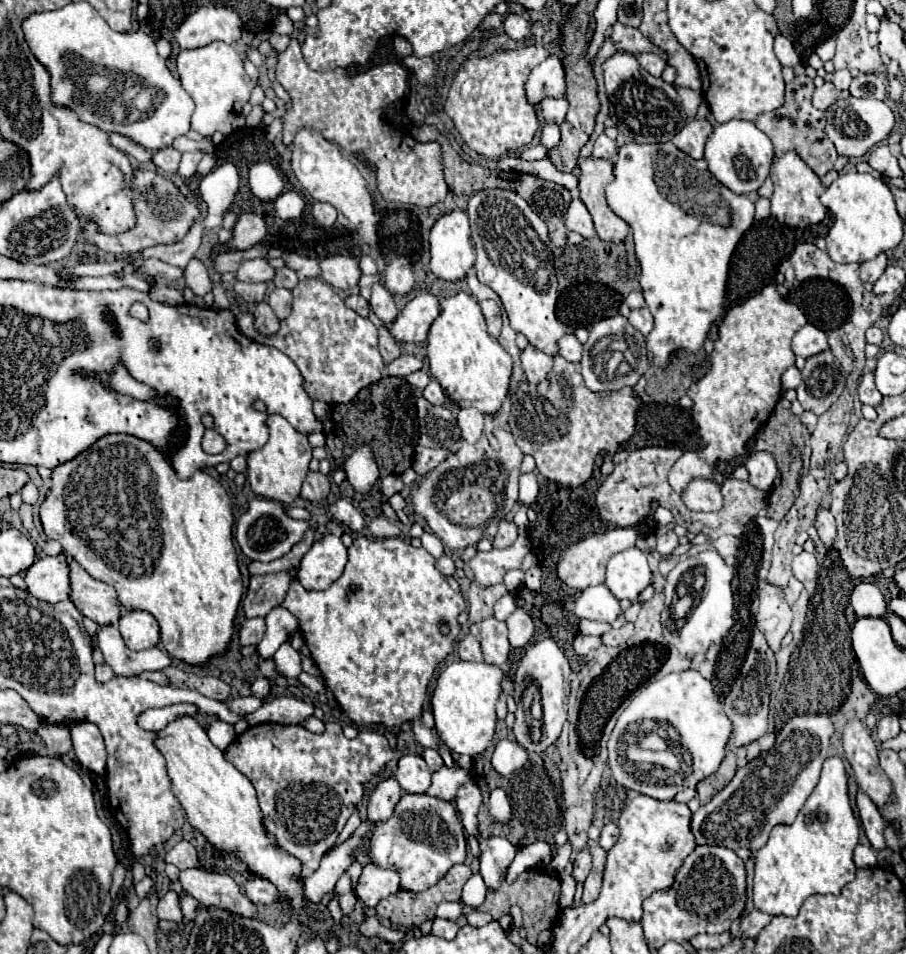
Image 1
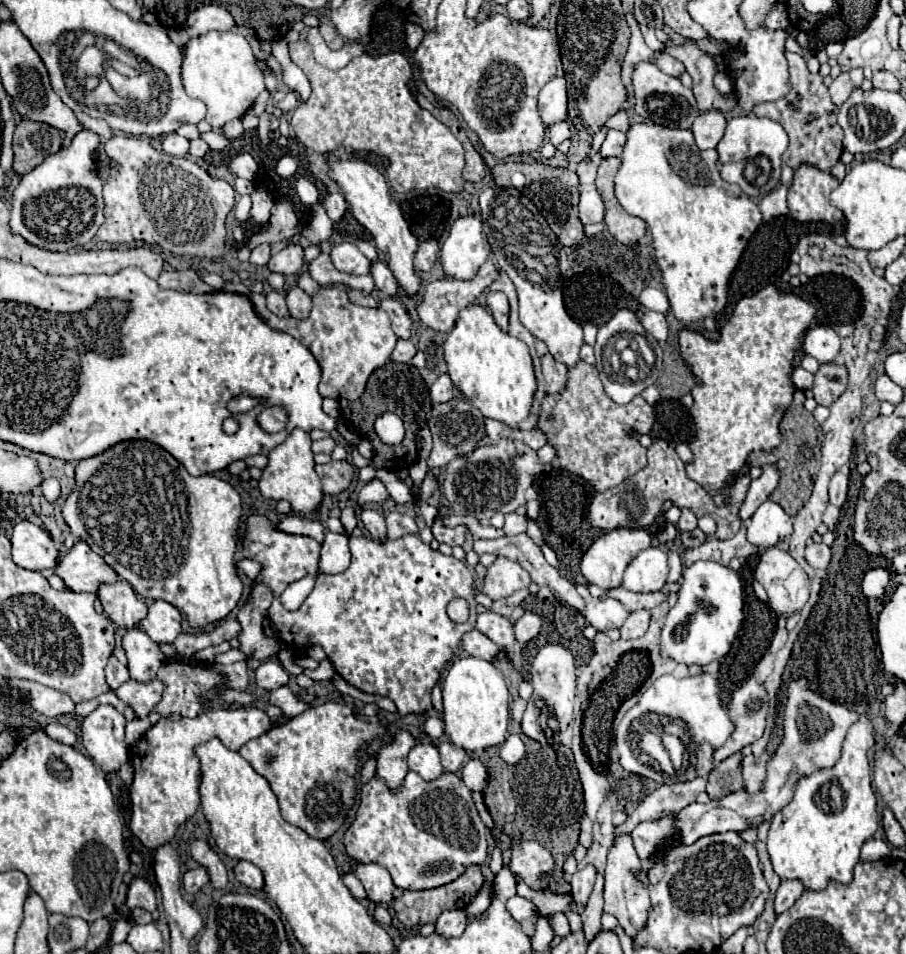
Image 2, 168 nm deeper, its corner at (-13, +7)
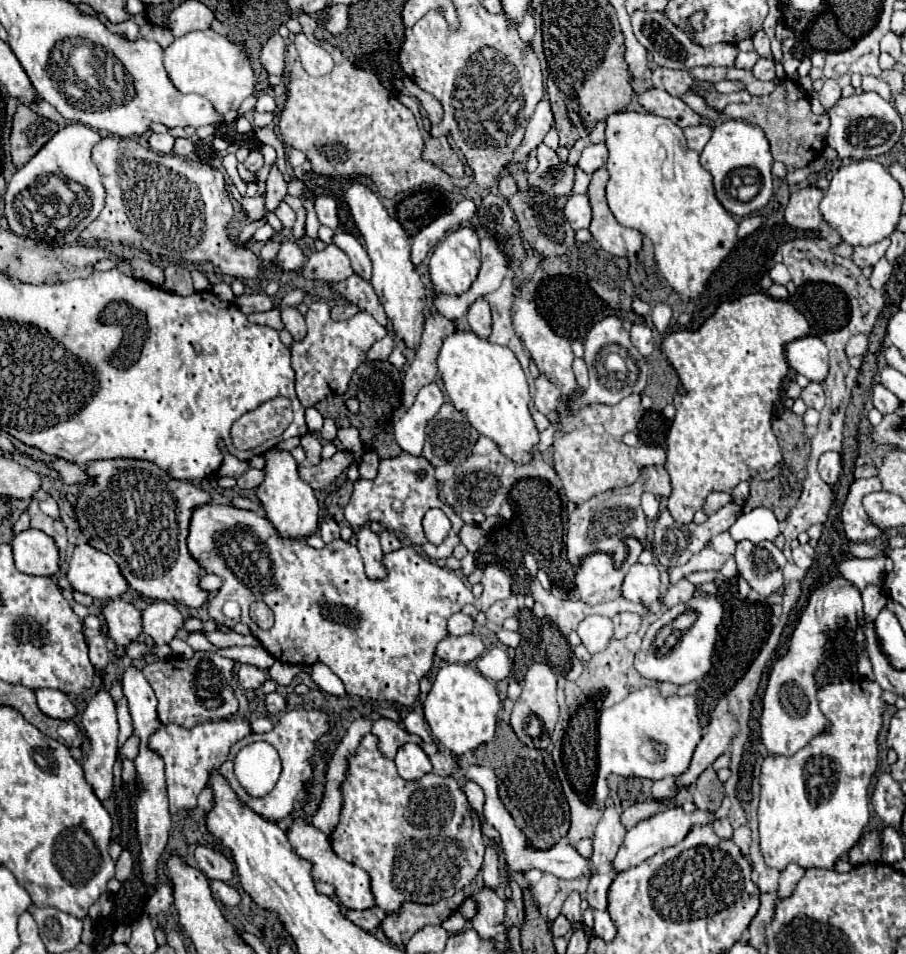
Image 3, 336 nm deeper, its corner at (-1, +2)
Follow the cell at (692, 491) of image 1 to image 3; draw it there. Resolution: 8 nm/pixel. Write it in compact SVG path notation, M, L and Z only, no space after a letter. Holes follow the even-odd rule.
M752 293L752 295L744 295L732 303L722 303L714 315L710 315L704 325L698 329L698 331L676 331L676 333L670 333L668 335L668 341L664 337L664 343L662 343L662 351L664 355L668 357L668 361L672 363L672 367L676 369L678 377L680 377L680 383L682 383L682 389L684 391L678 391L674 395L674 407L676 407L676 415L672 419L672 425L670 425L670 447L666 453L670 453L670 469L668 469L668 457L666 457L666 471L670 473L670 481L672 481L672 493L670 497L666 499L666 507L668 511L672 513L674 521L676 523L692 523L694 519L694 513L698 509L702 509L702 503L706 501L706 497L714 491L724 491L724 493L730 493L740 481L750 481L754 475L762 473L762 471L770 471L774 465L778 465L782 461L782 453L780 453L780 447L778 447L778 441L776 441L776 435L772 433L770 429L770 421L772 421L772 411L774 411L774 403L776 399L780 397L780 389L782 389L782 379L788 375L788 363L786 363L786 355L784 355L784 345L794 341L794 339L802 339L810 333L810 325L806 321L806 317L802 313L796 311L796 307L788 301L778 301L778 299L772 299L770 295L766 293Z

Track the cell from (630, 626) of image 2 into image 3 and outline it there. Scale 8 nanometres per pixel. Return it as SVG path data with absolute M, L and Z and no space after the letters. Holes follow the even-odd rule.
M622 611L622 613L616 613L612 617L612 621L614 621L614 637L616 639L624 639L626 635L636 633L640 629L640 615L638 613Z

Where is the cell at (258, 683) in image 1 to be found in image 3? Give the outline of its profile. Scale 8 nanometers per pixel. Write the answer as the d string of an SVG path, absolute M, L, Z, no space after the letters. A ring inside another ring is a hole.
M238 665L236 677L244 689L260 689L266 681L266 673L254 665Z

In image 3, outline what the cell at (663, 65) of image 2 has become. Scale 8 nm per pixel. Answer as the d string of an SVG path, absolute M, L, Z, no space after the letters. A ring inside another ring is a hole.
M656 67L652 71L652 85L676 97L682 97L688 91L694 91L694 79L690 77L688 71L682 71L682 69Z

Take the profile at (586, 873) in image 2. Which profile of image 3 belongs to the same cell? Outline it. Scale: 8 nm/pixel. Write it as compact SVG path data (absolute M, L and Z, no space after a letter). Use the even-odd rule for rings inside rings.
M570 893L570 897L564 901L564 907L562 907L562 915L570 921L570 923L580 923L582 921L582 909L580 909L580 893Z

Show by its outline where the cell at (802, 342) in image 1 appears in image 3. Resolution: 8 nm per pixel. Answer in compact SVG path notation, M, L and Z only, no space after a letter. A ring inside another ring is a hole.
M802 337L790 341L784 349L790 367L808 377L808 381L824 383L828 375L828 349L818 337Z

